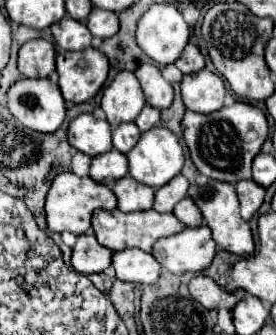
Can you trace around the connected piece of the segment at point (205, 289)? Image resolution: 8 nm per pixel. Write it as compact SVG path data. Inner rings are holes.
M195 276L195 278L191 278L189 292L207 310L217 310L217 308L221 307L232 309L243 298L245 293L242 289L229 293L223 290L215 280L211 280L209 276Z

